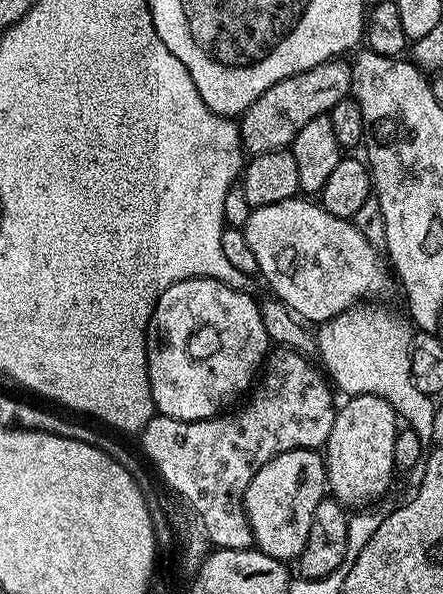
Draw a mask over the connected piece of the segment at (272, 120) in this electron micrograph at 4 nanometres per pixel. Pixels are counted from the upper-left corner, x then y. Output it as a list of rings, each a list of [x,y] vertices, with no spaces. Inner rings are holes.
[[[349,61],[325,62],[303,74],[292,76],[272,84],[246,109],[240,118],[242,145],[251,155],[267,154],[273,150],[285,150],[308,124],[308,120],[329,115],[330,109],[340,100],[351,97],[354,76]]]

